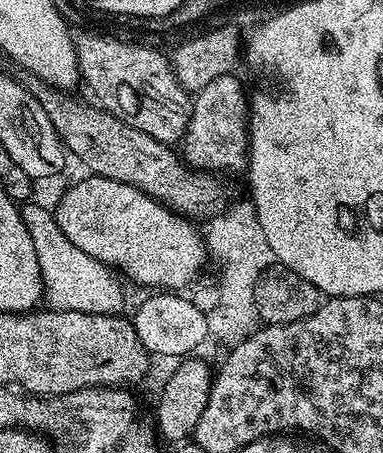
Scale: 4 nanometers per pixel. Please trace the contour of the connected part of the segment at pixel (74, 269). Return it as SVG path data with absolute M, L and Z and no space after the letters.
M24 203L21 213L25 230L29 230L29 238L32 239L33 250L36 251L37 266L41 268L43 296L48 300L47 304L57 311L111 316L122 313L123 288L119 285L120 277L97 258L85 254L85 250L73 246L73 242L69 242L69 238L61 234L52 209L42 208L35 203Z

